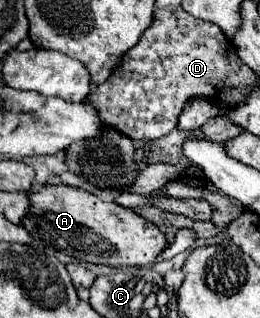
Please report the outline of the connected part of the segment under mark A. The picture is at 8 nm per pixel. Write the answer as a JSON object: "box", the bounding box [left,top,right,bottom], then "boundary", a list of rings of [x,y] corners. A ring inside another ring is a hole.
{"box":[22,185,170,267],"boundary":[[[46,185],[40,191],[28,193],[28,197],[30,197],[32,207],[22,221],[28,233],[34,239],[38,237],[50,247],[54,247],[56,251],[62,251],[82,263],[98,263],[98,265],[108,265],[108,267],[146,267],[146,265],[152,265],[156,257],[160,257],[160,253],[168,249],[170,245],[168,237],[164,237],[164,233],[160,233],[160,229],[156,229],[156,225],[152,225],[152,221],[148,221],[146,217],[140,217],[132,209],[126,209],[118,203],[102,201],[100,197],[88,191],[74,189],[68,185]]]}

